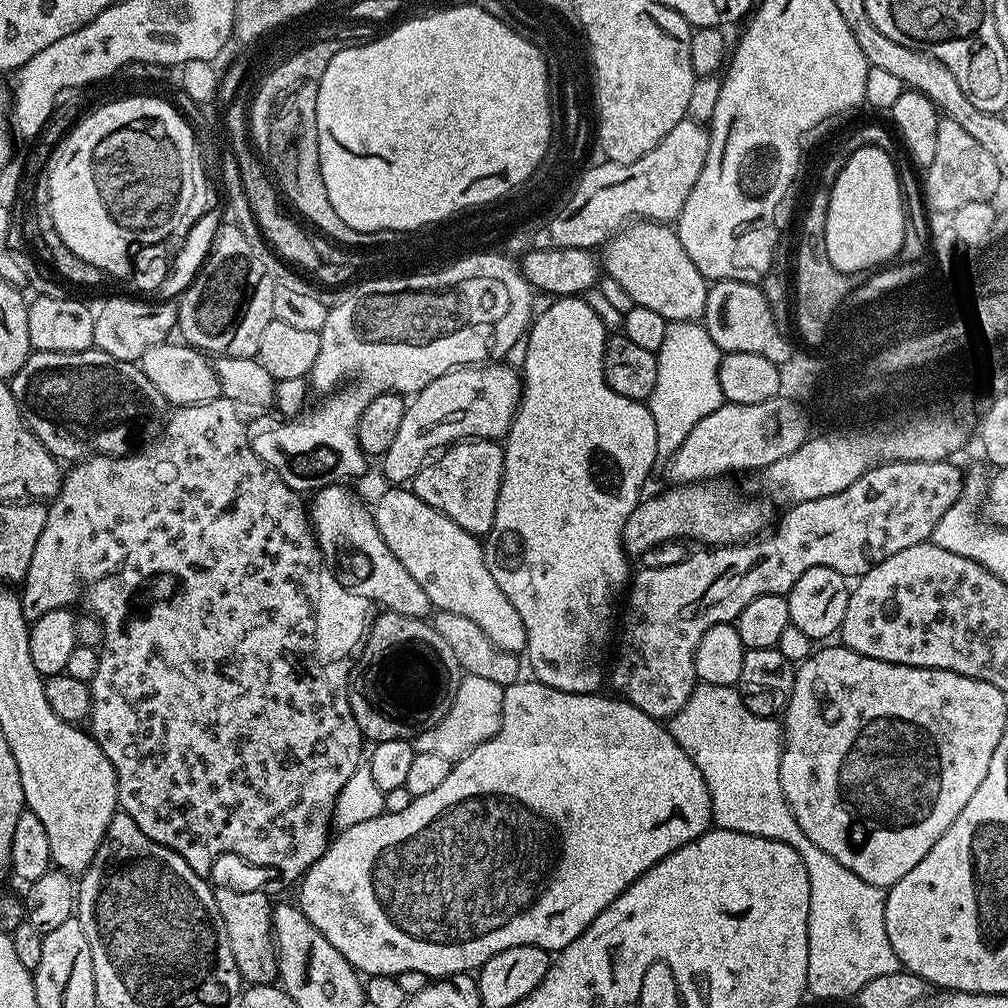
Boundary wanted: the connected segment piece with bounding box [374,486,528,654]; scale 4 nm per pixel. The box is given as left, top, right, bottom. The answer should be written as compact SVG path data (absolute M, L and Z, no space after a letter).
M388 486L385 489L377 498L376 504L374 503L378 534L382 534L386 546L390 546L390 554L394 554L394 558L398 558L402 566L406 566L406 571L414 578L414 582L422 586L426 598L430 598L433 609L450 614L462 614L465 618L470 618L470 622L475 622L482 629L482 634L486 634L486 638L494 642L494 646L507 652L523 653L528 646L526 626L522 626L522 618L518 610L514 610L510 598L506 598L498 582L494 582L494 574L490 574L490 566L486 566L483 543L466 530L462 530L462 526L446 518L446 514L422 502L422 498L415 496L407 487Z

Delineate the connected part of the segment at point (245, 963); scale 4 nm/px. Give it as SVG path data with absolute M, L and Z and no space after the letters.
M217 885L213 892L241 979L249 985L271 983L278 974L275 939L272 935L272 901L260 890L240 891Z

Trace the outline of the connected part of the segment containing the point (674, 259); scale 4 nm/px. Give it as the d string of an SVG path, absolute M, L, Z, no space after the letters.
M636 220L616 233L602 248L602 268L609 278L632 299L635 306L646 306L646 310L654 310L662 314L669 322L673 320L699 321L706 310L706 294L710 284L690 262L690 254L682 246L675 227L654 220Z

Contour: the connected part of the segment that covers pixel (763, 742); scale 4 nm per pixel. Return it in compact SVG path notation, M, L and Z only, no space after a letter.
M700 684L686 704L667 721L666 727L674 742L690 754L694 766L702 770L702 778L706 778L715 827L786 842L786 846L798 850L806 862L806 870L813 874L819 874L823 868L841 871L838 861L806 838L782 794L780 763L784 734L779 719L746 710L744 698L735 687Z

